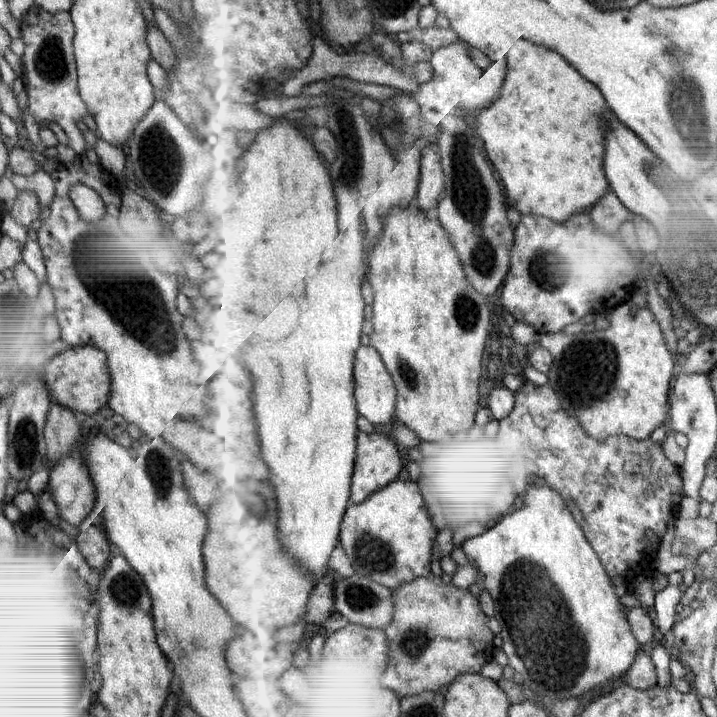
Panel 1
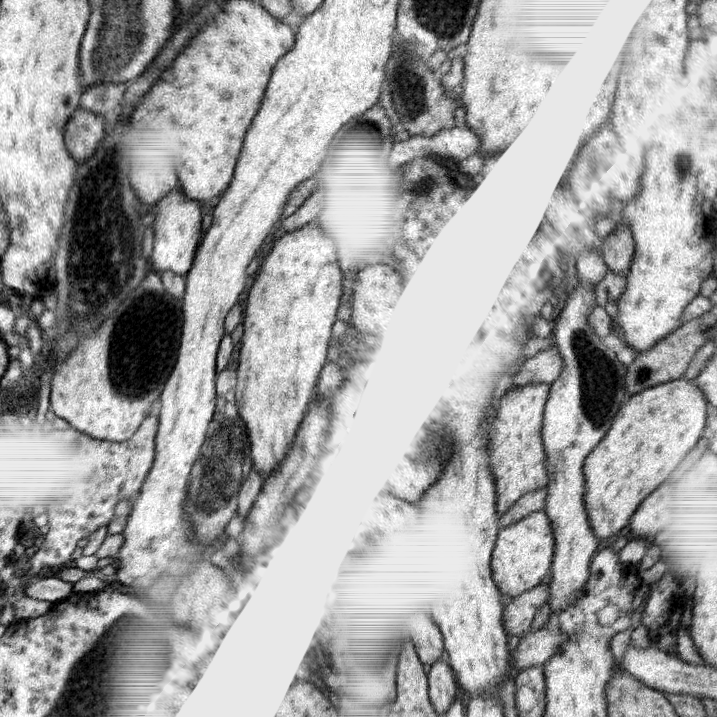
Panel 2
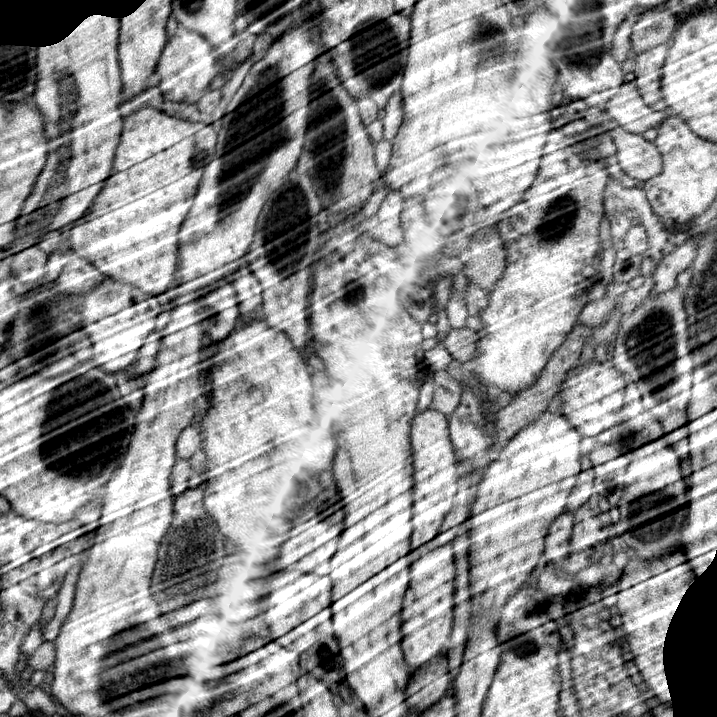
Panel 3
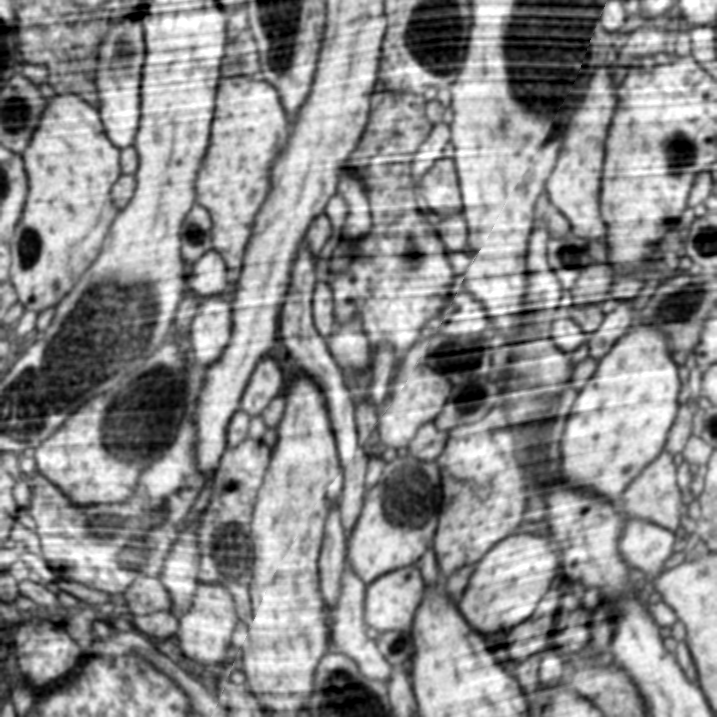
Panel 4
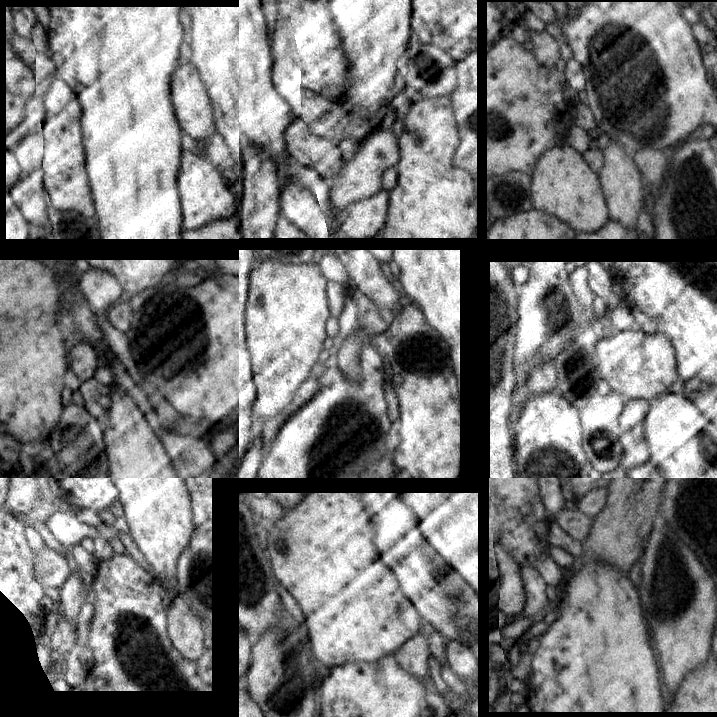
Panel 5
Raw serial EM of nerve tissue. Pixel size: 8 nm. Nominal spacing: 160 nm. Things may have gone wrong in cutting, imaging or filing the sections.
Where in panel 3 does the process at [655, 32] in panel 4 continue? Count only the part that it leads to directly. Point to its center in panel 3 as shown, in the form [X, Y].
[654, 26]

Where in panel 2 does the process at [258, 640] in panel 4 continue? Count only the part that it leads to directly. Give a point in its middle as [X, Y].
[293, 297]

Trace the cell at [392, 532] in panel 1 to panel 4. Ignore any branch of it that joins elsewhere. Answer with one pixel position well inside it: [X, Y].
[391, 601]

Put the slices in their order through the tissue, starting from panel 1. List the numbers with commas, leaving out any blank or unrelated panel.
1, 5, 3, 2, 4

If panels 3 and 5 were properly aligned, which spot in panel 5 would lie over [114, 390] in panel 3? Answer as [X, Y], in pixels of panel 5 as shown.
[136, 303]

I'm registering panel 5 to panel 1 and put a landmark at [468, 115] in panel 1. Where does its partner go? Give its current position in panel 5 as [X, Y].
[275, 557]

